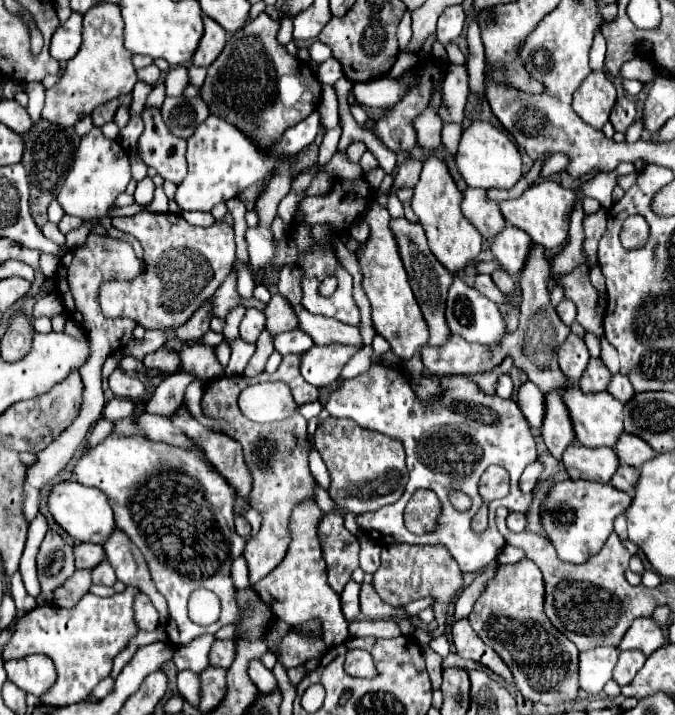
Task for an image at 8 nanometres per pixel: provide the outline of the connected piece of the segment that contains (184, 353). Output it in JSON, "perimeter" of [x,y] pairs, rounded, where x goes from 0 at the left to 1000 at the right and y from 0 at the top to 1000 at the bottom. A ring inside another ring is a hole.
{"perimeter":[[[252,473],[243,484],[258,490],[267,498],[267,509],[270,509],[273,520],[281,520],[284,526],[296,529],[299,534],[311,534],[317,529],[332,526],[332,515],[320,503],[314,484],[299,484],[299,481],[296,484],[276,484],[264,473]]]}

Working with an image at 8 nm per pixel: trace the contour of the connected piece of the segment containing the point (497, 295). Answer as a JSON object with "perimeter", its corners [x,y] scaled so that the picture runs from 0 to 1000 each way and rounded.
{"perimeter":[[[708,383],[705,392],[702,392],[702,403],[711,408],[711,411],[720,411],[726,420],[738,422],[738,425],[747,425],[747,411],[732,400],[729,389],[723,383]]]}

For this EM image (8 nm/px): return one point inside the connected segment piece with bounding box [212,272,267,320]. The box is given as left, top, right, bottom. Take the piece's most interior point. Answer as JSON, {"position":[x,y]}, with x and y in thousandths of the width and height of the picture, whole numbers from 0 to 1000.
{"position":[336,415]}

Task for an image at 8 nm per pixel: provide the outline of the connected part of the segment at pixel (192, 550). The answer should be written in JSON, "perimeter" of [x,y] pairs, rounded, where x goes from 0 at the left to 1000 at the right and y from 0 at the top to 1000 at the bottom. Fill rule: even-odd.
{"perimeter":[[[163,607],[139,629],[119,638],[119,643],[110,652],[110,666],[119,677],[139,680],[160,694],[163,708],[169,713],[172,736],[181,744],[187,744],[187,750],[216,778],[222,803],[228,811],[237,811],[237,831],[244,834],[249,845],[253,870],[246,871],[249,881],[244,884],[258,903],[279,901],[299,887],[320,887],[326,876],[347,873],[353,864],[359,864],[350,842],[350,822],[341,808],[341,792],[353,778],[359,778],[364,764],[364,755],[353,750],[347,741],[347,710],[344,710],[347,683],[332,671],[332,666],[326,666],[302,643],[296,643],[290,632],[276,632],[258,624],[231,621],[210,613],[207,607],[193,613]],[[290,822],[314,825],[329,842],[326,867],[314,876],[293,876],[279,864],[279,850],[276,850],[279,836],[281,828],[287,828]]]}

